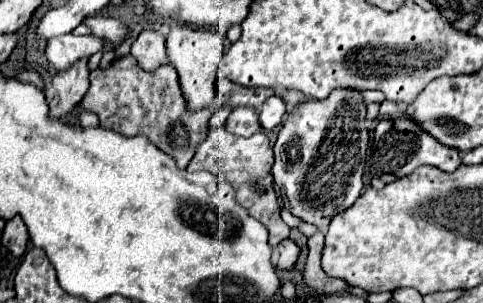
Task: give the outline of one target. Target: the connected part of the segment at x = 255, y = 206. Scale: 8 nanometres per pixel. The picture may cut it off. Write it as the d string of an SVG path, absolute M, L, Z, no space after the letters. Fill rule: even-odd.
M223 127L211 129L207 139L197 147L193 159L187 165L187 171L209 171L223 181L229 181L237 193L237 201L249 211L251 217L261 221L267 231L269 231L269 245L275 247L283 239L289 237L289 227L281 221L279 217L279 201L273 189L273 177L271 177L271 167L273 167L273 149L265 133L257 133L253 137L235 137L227 133Z

